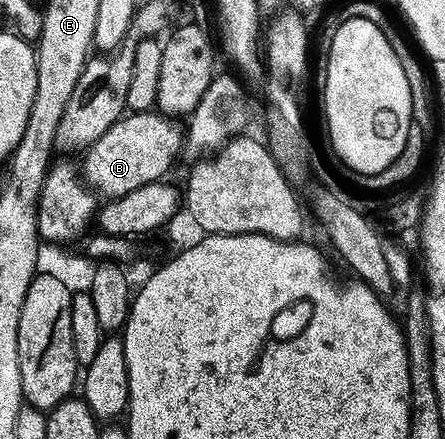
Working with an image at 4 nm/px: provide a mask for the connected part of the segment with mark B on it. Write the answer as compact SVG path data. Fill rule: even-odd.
M157 110L126 113L105 135L84 151L81 174L87 185L108 199L164 179L175 158L185 146L185 130L180 121L169 119Z

